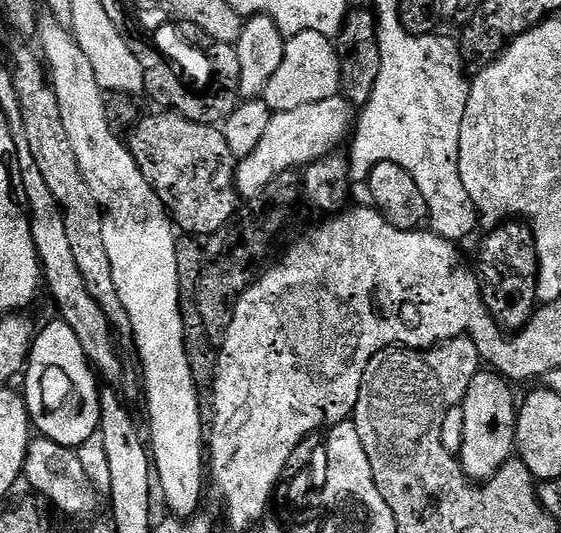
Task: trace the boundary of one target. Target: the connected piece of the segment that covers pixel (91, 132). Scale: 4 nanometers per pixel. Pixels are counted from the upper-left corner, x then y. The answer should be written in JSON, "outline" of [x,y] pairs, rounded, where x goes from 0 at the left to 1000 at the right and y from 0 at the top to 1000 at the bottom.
{"outline":[[[91,32],[73,34],[68,43],[68,75],[71,88],[78,94],[75,101],[77,116],[82,120],[84,139],[89,143],[89,154],[96,174],[103,182],[103,206],[111,210],[111,235],[118,235],[118,251],[125,257],[125,272],[132,278],[132,295],[139,295],[139,317],[146,317],[146,332],[153,332],[153,347],[160,347],[160,362],[175,377],[178,396],[185,402],[185,420],[182,422],[182,445],[189,452],[189,475],[196,475],[196,505],[203,512],[203,535],[210,535],[210,557],[217,557],[217,572],[232,595],[235,625],[234,642],[242,642],[242,666],[250,672],[250,696],[257,702],[257,756],[264,762],[264,809],[262,822],[267,826],[267,867],[275,878],[276,897],[282,901],[282,921],[292,927],[292,936],[299,942],[299,951],[308,968],[340,970],[358,957],[357,927],[367,914],[367,794],[357,788],[357,754],[360,743],[349,732],[349,717],[339,700],[339,677],[332,670],[332,647],[328,645],[328,604],[321,585],[321,537],[317,535],[317,482],[314,480],[316,435],[310,432],[310,420],[298,396],[292,394],[289,377],[275,362],[275,355],[253,332],[253,317],[239,302],[239,295],[225,274],[223,263],[212,251],[198,246],[196,231],[189,220],[189,197],[185,195],[185,169],[175,159],[175,144],[168,144],[168,128],[160,122],[160,107],[139,92],[135,75],[130,73],[127,56],[119,49],[109,49]]]}

